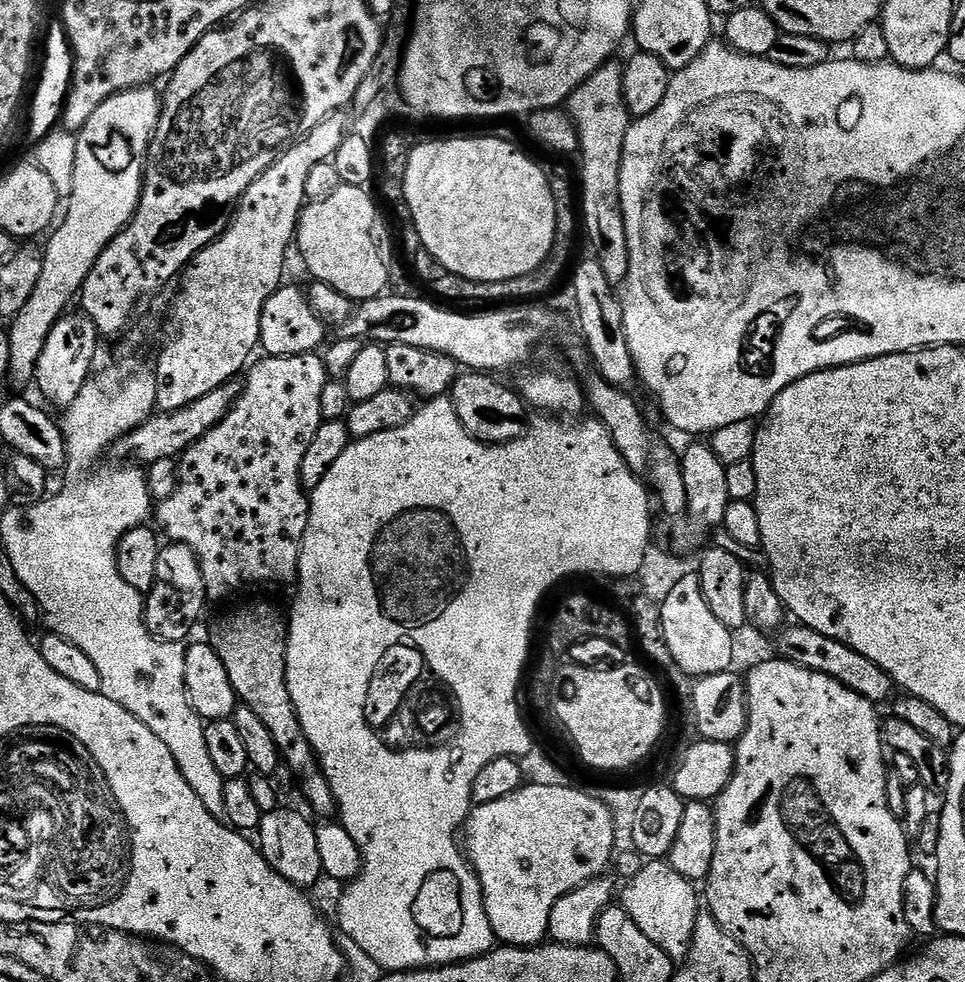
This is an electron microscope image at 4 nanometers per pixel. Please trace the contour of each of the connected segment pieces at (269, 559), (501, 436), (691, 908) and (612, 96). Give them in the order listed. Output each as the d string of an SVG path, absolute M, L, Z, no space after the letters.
M309 354L307 356L268 356L264 360L257 359L255 363L247 369L246 377L243 381L244 389L236 400L236 404L194 446L190 446L178 458L176 469L176 489L166 502L156 504L154 508L154 524L165 537L173 544L185 544L194 550L194 554L200 563L202 578L206 582L206 590L213 601L224 600L227 596L232 596L235 592L240 592L243 588L248 588L251 584L292 584L295 585L300 579L300 548L304 544L304 535L308 529L308 510L310 507L309 493L304 491L300 484L300 467L302 458L306 458L306 450L310 442L314 442L314 434L318 434L320 425L320 411L322 410L322 390L328 385L330 379L328 371L324 368L323 359L319 355Z
M468 372L457 375L452 384L450 399L458 414L458 422L479 444L509 444L512 440L524 437L524 411L526 405L519 395L516 396L504 384L499 384L497 377L483 372Z
M663 859L648 862L645 865L645 868L625 886L622 906L628 911L630 918L638 922L638 930L642 930L642 934L646 934L650 942L658 942L658 946L666 950L666 954L673 962L683 961L692 950L692 941L696 939L696 920L702 911L701 897L700 900L696 897L697 885L691 880L682 878L682 874L678 874L678 870L674 870L672 865Z
M616 62L603 64L568 99L566 111L576 123L580 135L578 159L584 163L584 177L578 180L578 192L582 197L582 228L588 231L591 255L602 268L602 274L613 286L620 286L625 283L630 270L626 222L620 205L620 163L630 123L624 97L623 67Z

